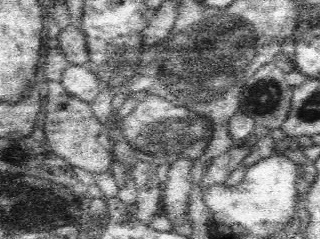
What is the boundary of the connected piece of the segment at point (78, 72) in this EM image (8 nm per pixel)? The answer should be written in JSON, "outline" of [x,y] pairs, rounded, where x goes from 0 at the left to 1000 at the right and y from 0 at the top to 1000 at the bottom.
{"outline":[[[219,268],[191,326],[203,377],[284,435],[316,393],[316,339],[272,272]]]}

